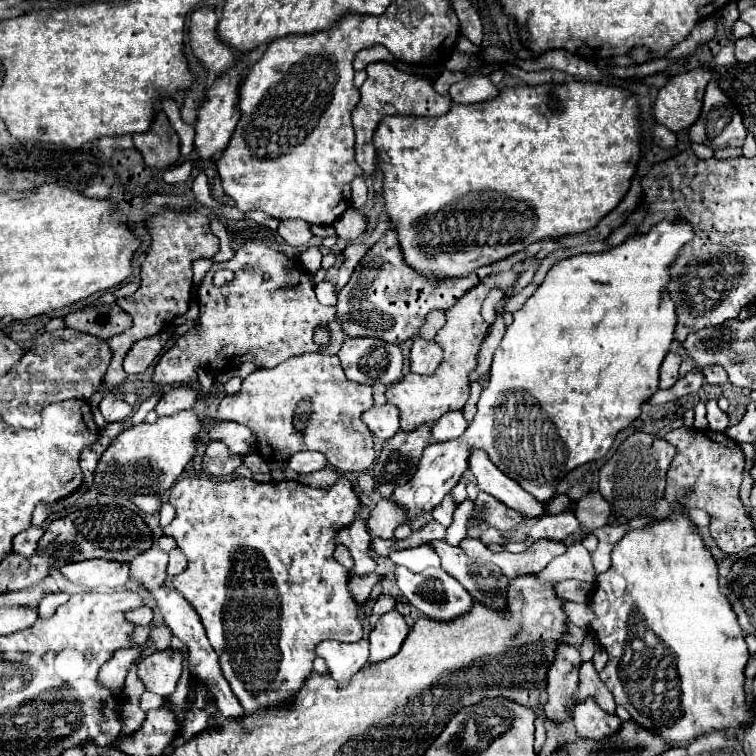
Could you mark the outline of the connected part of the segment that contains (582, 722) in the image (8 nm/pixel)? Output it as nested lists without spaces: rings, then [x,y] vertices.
[[[586,698],[584,702],[574,706],[574,726],[578,736],[582,738],[604,738],[618,730],[622,724],[616,714],[604,712],[594,698]]]

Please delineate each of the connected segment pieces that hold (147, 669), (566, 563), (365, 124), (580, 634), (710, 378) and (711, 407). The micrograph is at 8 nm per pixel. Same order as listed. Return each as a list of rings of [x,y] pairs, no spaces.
[[[156,650],[138,662],[138,676],[144,682],[146,690],[160,696],[170,696],[182,674],[182,664],[184,654],[180,650]]]
[[[580,542],[570,544],[568,550],[562,556],[554,558],[540,572],[542,582],[560,582],[564,578],[578,578],[578,580],[584,580],[584,582],[596,580],[596,572],[594,572],[594,566],[592,566],[590,552]]]
[[[374,62],[366,66],[366,82],[360,86],[360,100],[352,112],[352,124],[356,130],[356,162],[366,172],[372,174],[376,166],[376,152],[372,144],[372,134],[386,114],[412,114],[412,116],[442,116],[450,110],[452,98],[442,96],[434,90],[434,82],[428,76],[408,74],[394,68],[390,62]]]
[[[568,624],[568,636],[566,636],[566,644],[580,646],[580,644],[582,644],[582,640],[584,640],[584,636],[586,636],[586,632],[584,632],[584,630],[580,630],[580,628],[578,628],[578,626],[574,626],[574,624]]]
[[[718,365],[707,366],[704,368],[703,375],[706,382],[712,385],[722,385],[728,381],[726,371]]]
[[[708,400],[706,410],[708,410],[708,424],[710,424],[708,430],[724,432],[728,428],[728,416],[718,408],[718,400]]]

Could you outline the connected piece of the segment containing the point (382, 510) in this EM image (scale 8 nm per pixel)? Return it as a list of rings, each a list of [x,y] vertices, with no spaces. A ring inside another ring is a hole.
[[[380,500],[368,516],[368,534],[372,538],[392,538],[398,524],[402,524],[402,514],[398,514],[398,506],[394,506],[394,502],[390,500]]]

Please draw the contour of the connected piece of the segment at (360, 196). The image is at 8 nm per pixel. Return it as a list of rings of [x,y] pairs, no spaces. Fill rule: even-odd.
[[[356,176],[352,180],[352,206],[360,208],[366,202],[366,184],[364,184],[364,176]]]

